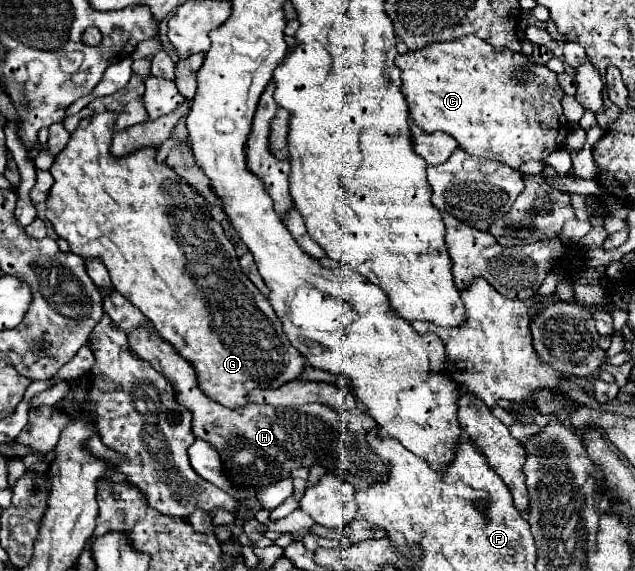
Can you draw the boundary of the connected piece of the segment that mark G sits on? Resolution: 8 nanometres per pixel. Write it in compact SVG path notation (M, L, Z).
M110 110L94 114L90 118L84 118L84 122L80 122L80 126L70 134L70 142L66 144L66 148L54 158L54 164L50 168L50 174L54 178L54 184L48 192L46 198L46 218L50 220L54 232L64 238L70 244L70 252L82 256L82 258L100 258L112 278L112 284L116 286L116 290L130 300L156 328L156 332L174 346L174 350L186 358L188 362L194 364L196 372L198 372L198 380L200 380L200 388L204 390L204 394L208 394L212 400L224 404L224 406L244 406L246 402L246 394L254 388L276 388L282 386L284 382L296 380L300 370L304 368L304 358L300 356L300 352L288 342L286 334L282 332L282 324L280 318L276 316L276 312L272 310L268 298L264 294L260 294L260 290L246 278L246 274L240 270L238 266L238 256L236 250L232 246L232 242L226 238L222 224L216 222L210 214L210 206L208 202L204 202L204 196L196 190L192 190L192 186L188 182L184 182L184 178L180 178L176 174L176 170L172 170L168 166L168 162L158 162L158 148L156 146L146 146L140 148L128 156L120 156L114 158L110 154L110 142L114 136L114 124L116 124L116 114L112 114Z

